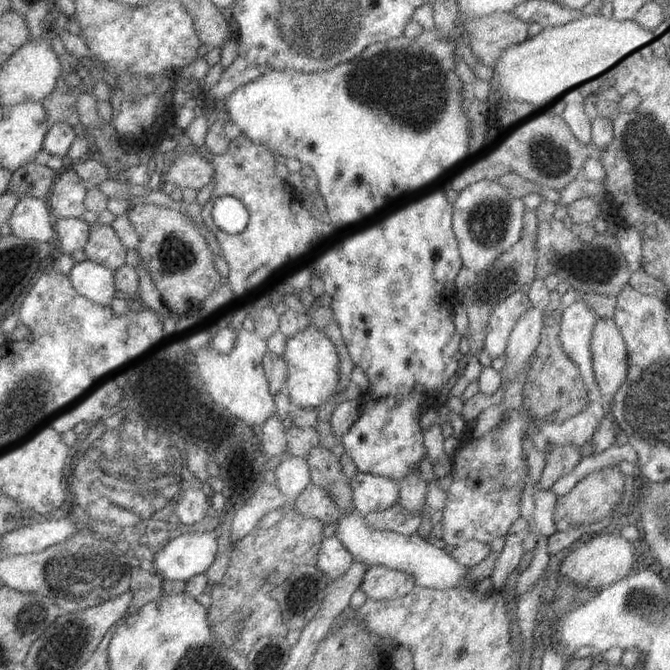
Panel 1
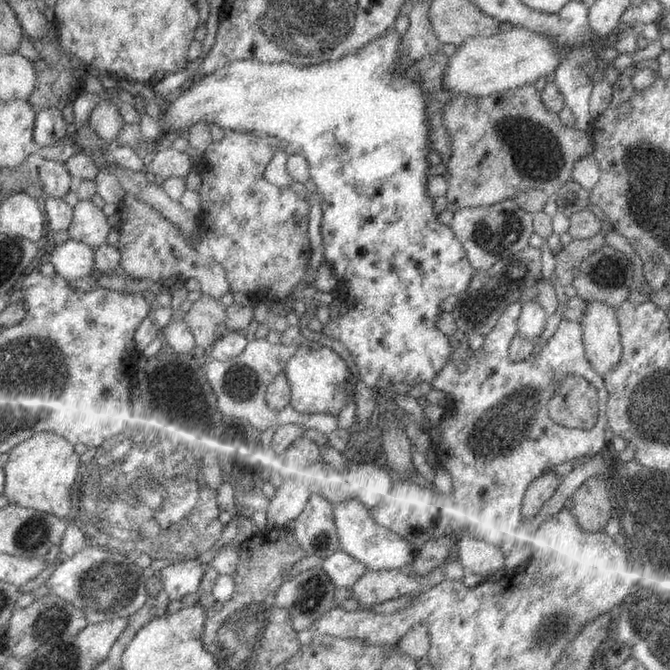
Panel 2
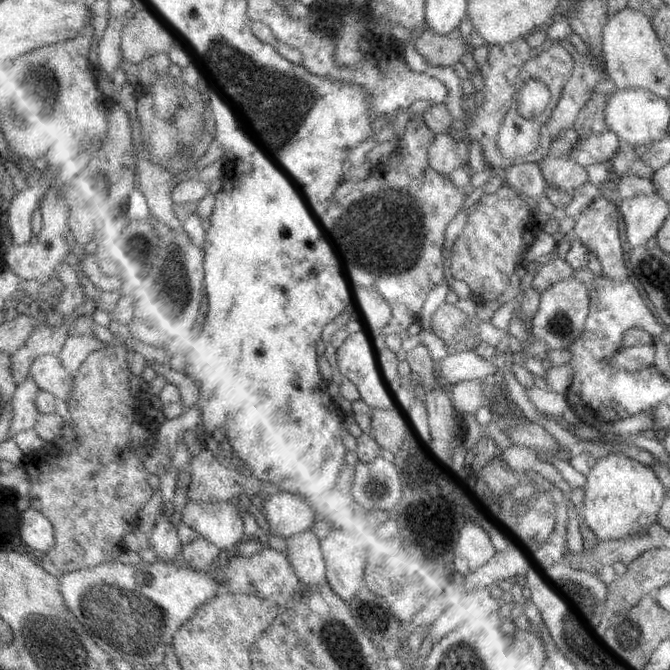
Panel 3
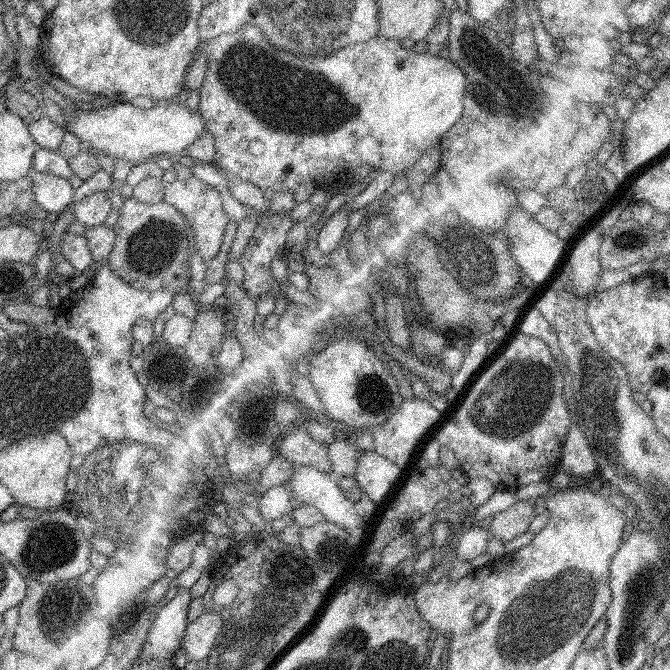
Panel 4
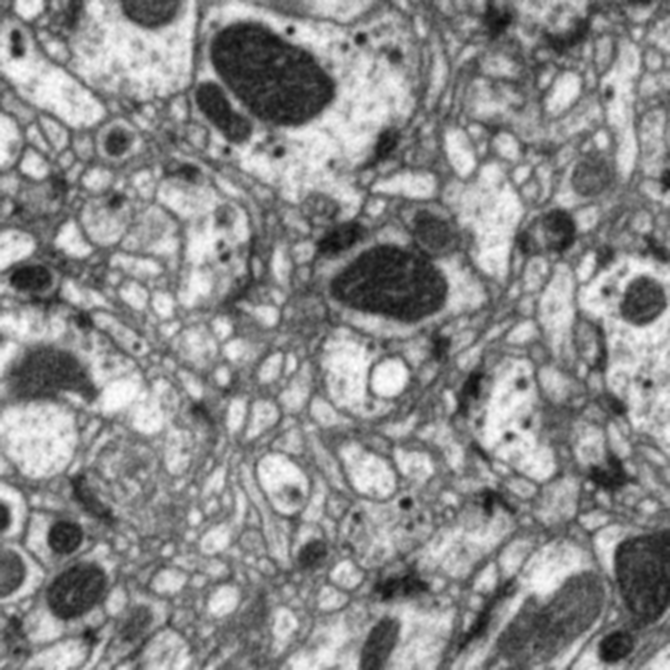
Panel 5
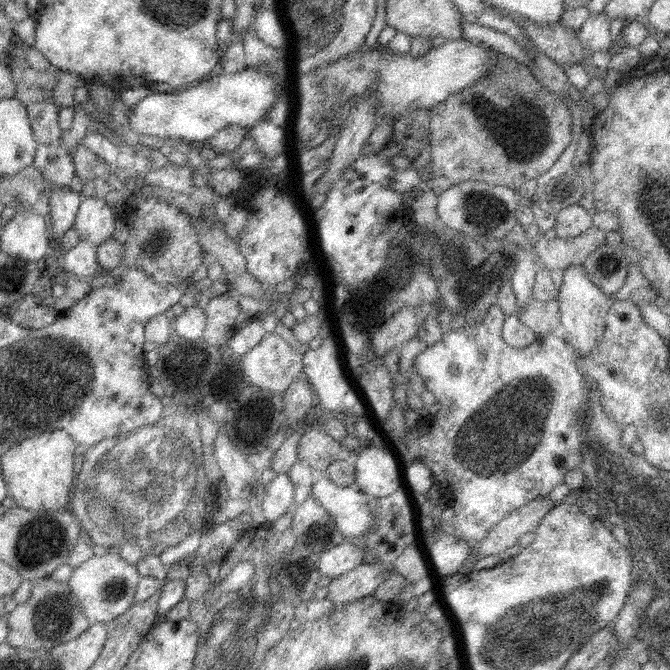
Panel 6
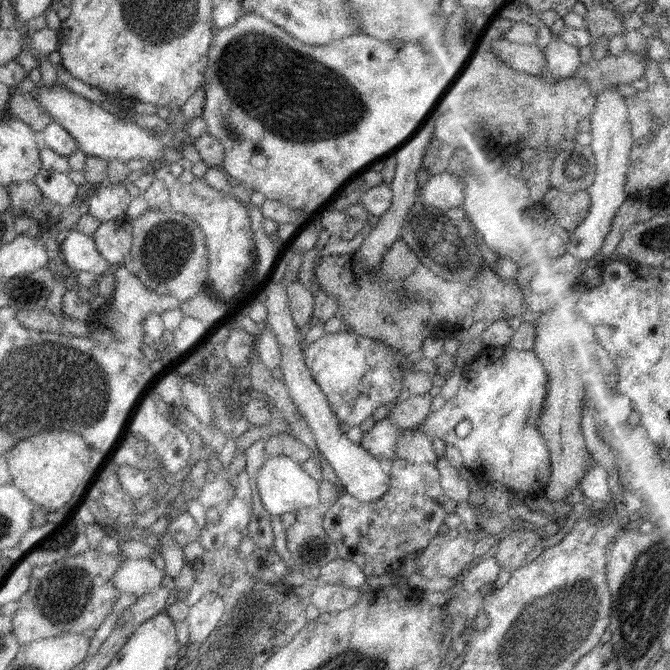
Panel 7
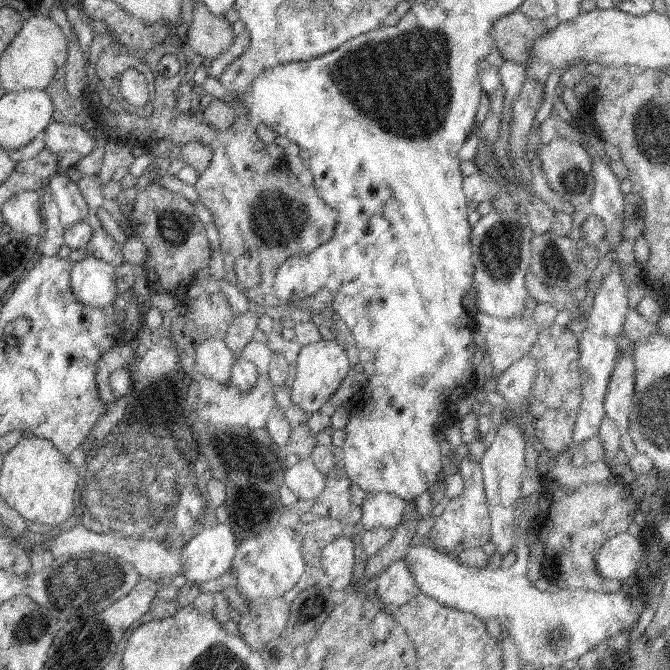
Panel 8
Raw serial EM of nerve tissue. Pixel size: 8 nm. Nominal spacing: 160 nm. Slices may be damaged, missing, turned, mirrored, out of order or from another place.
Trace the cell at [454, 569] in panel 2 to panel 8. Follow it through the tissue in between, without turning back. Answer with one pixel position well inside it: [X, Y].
[396, 587]

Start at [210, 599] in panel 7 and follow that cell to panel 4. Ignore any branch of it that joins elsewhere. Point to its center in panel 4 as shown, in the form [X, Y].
[203, 637]

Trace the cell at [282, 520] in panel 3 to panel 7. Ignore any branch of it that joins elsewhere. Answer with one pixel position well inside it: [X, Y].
[362, 475]

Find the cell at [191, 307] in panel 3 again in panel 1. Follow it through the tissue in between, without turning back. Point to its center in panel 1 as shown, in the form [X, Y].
[486, 220]

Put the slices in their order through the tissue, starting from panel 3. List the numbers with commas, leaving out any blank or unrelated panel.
3, 8, 1, 2, 6, 4, 7, 5

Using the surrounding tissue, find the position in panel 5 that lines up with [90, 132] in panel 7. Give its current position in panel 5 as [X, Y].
[81, 120]

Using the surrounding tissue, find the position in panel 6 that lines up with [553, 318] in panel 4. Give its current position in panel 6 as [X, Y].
[547, 336]

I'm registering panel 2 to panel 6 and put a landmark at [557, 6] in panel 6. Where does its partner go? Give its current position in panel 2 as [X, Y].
[555, 6]

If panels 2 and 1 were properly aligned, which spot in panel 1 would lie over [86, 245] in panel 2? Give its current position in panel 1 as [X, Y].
[98, 255]

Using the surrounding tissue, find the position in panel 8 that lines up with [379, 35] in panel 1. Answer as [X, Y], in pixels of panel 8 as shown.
[371, 23]

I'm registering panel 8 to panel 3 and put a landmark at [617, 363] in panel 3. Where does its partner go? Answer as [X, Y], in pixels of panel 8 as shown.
[41, 356]

